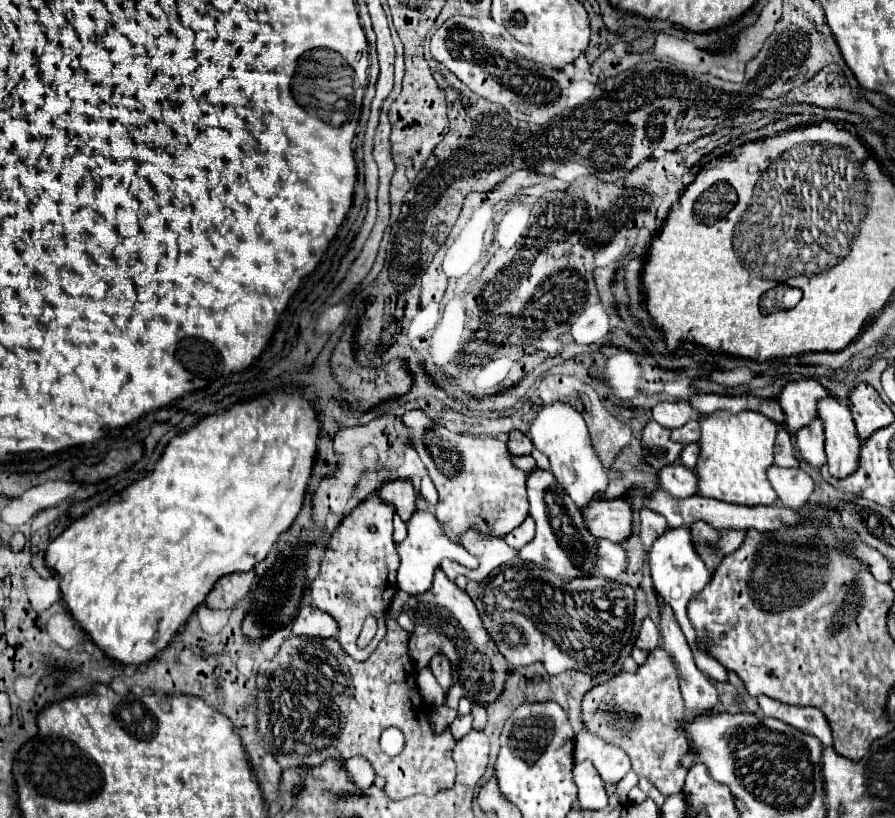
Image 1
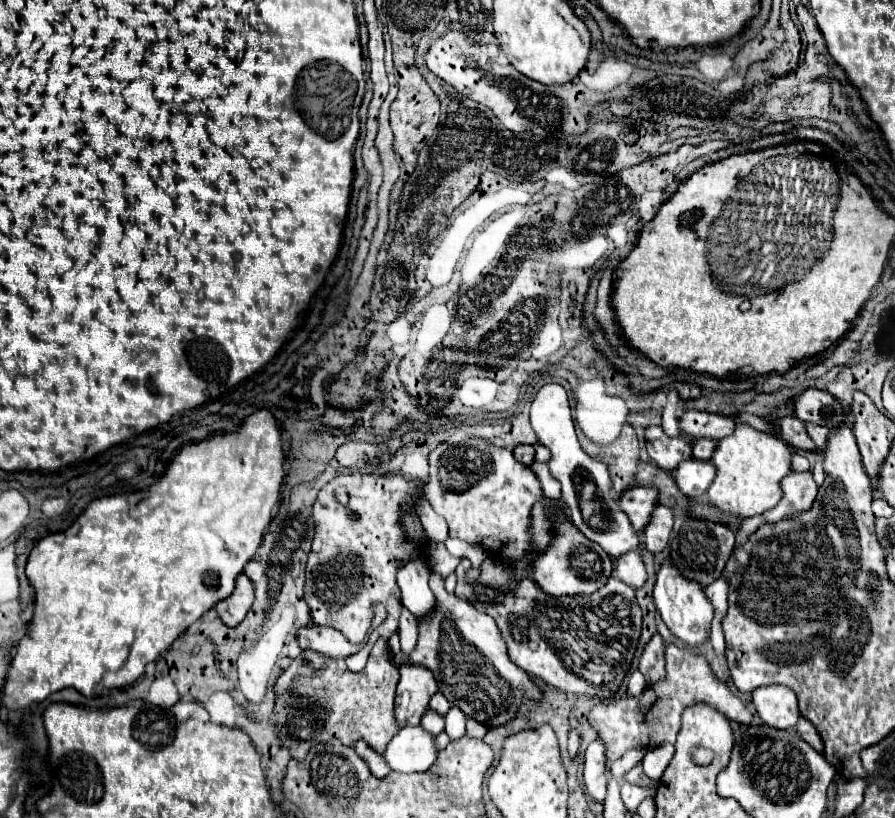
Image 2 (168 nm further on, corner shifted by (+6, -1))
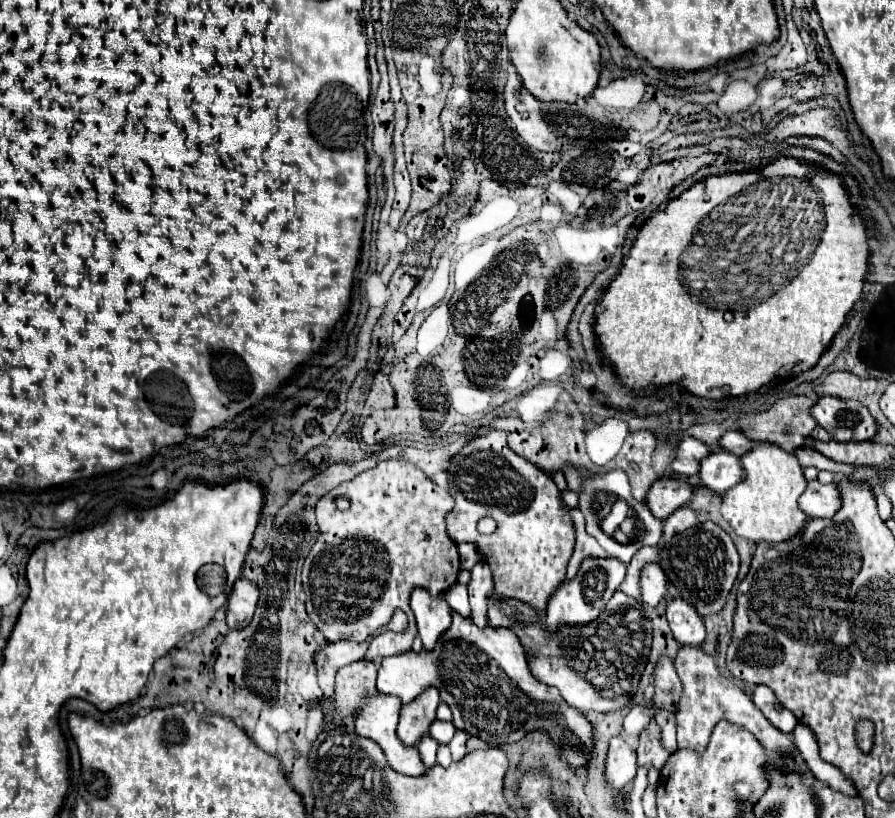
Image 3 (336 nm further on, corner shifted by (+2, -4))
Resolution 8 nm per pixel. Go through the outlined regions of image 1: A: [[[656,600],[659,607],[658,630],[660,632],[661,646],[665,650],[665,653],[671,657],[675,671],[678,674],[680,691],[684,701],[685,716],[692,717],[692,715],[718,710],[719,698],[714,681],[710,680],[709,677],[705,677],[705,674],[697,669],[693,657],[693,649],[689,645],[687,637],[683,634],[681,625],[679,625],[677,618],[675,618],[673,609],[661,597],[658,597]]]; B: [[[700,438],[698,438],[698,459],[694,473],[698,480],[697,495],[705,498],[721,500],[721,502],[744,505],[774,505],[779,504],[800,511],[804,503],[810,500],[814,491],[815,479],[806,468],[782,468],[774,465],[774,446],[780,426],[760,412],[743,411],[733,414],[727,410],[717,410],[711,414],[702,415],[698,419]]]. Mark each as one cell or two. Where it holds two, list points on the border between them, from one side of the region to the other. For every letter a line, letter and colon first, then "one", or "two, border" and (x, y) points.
A: one
B: two, border (773, 465), (771, 464), (765, 470), (765, 475), (778, 501)

